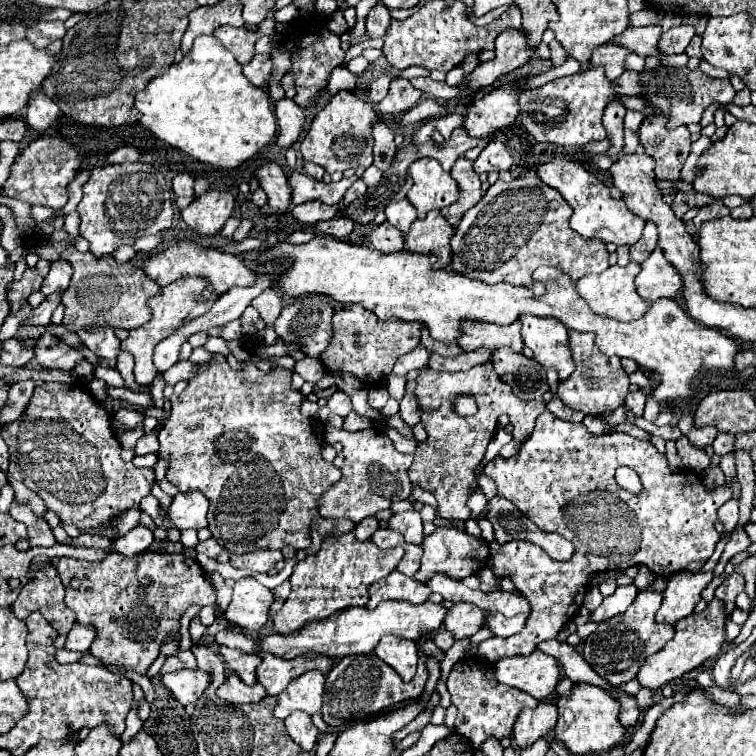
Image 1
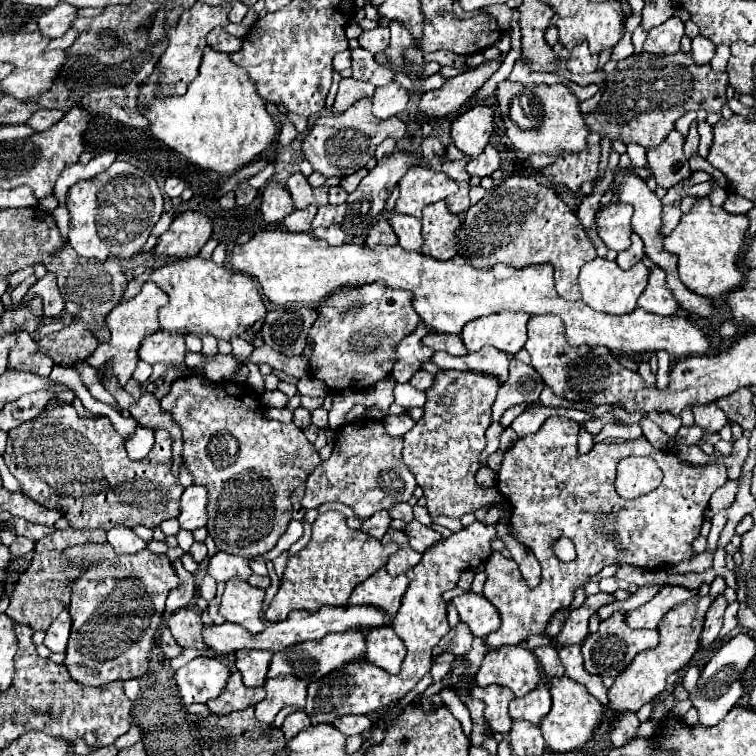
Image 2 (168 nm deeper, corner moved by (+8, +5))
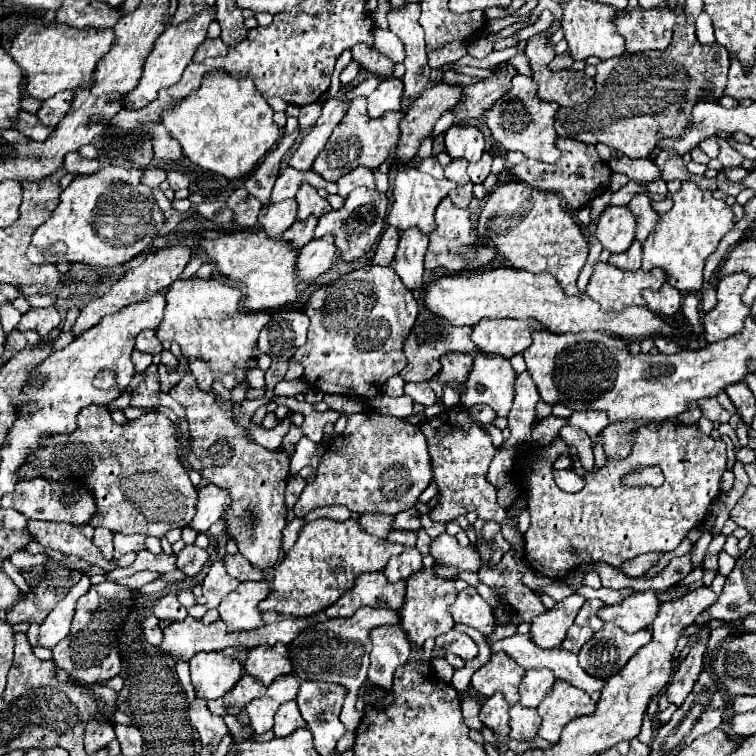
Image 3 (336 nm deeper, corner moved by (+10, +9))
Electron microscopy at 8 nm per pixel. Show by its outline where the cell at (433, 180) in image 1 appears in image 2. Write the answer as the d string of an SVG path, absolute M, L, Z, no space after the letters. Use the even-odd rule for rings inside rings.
M413 165L399 181L399 199L395 209L405 215L421 219L421 209L429 203L437 203L457 191L457 183L445 173L437 173L429 167Z

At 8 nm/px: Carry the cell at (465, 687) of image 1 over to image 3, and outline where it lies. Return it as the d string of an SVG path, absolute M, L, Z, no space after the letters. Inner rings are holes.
M495 693L493 697L489 697L485 701L485 705L481 707L481 713L479 713L479 719L483 721L485 727L489 727L495 735L503 735L507 737L509 735L509 705L507 701L503 699L501 693Z

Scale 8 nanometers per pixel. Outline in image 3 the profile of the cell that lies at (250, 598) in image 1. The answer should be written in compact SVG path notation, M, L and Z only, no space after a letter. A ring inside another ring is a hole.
M265 581L241 583L233 593L225 595L219 603L219 617L227 623L227 631L249 631L263 625L259 601L269 595Z

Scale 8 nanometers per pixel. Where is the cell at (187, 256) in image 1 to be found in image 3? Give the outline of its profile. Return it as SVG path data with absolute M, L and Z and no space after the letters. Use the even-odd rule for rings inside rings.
M215 277L215 279L177 279L173 281L173 285L169 287L167 291L167 307L165 307L165 317L161 321L161 325L157 327L157 337L159 341L163 339L173 339L181 351L183 351L183 357L187 361L193 361L193 359L199 359L199 361L205 361L211 371L215 375L227 375L231 373L233 369L243 369L245 373L249 369L255 369L257 363L257 355L253 353L255 349L255 343L257 343L257 337L261 333L261 329L269 323L271 315L269 313L239 313L239 301L241 301L241 291L237 287L231 287L231 285L225 285L221 277Z

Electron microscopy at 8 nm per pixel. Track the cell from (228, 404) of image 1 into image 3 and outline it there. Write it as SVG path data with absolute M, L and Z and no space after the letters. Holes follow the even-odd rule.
M183 377L171 397L187 411L193 453L203 461L201 477L229 491L233 503L225 511L227 533L237 539L239 553L261 571L271 569L279 561L281 531L285 527L285 487L289 477L289 457L283 449L269 451L259 443L251 443L241 427L235 427L231 411L221 409L209 393L197 389L191 377Z

